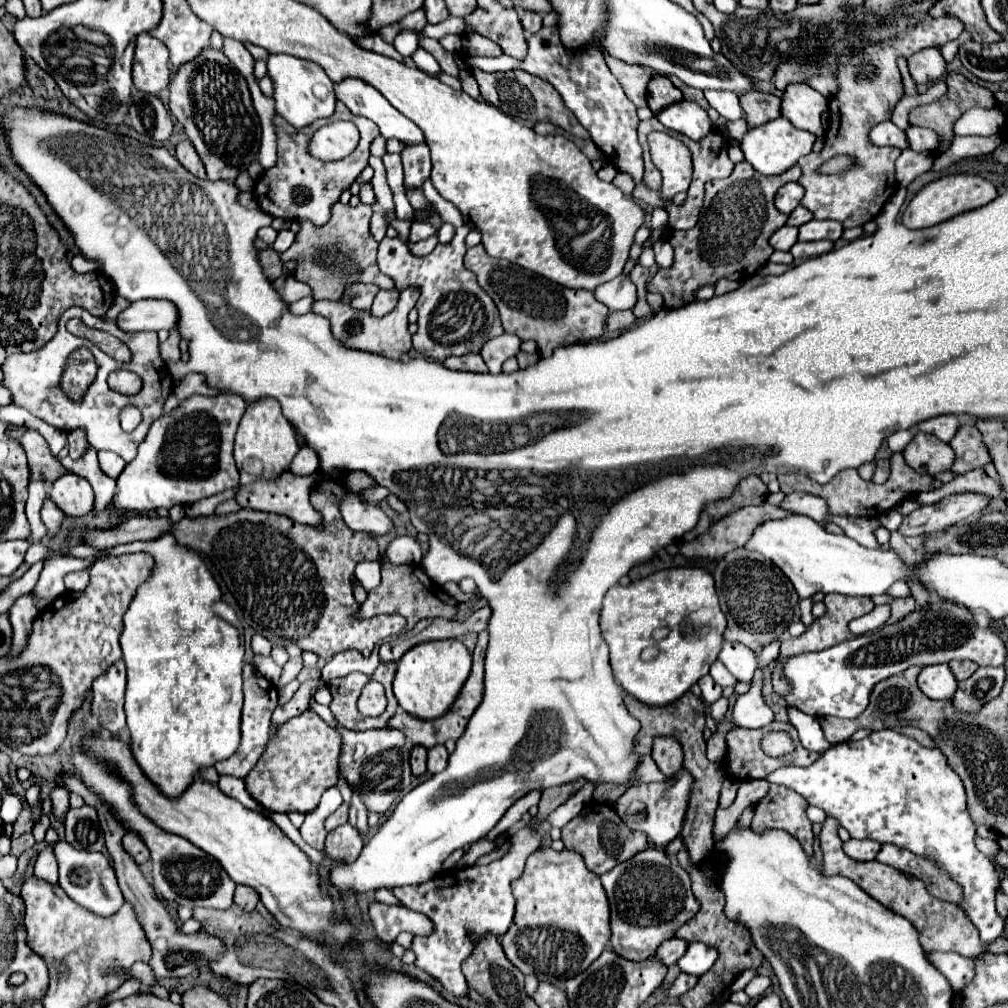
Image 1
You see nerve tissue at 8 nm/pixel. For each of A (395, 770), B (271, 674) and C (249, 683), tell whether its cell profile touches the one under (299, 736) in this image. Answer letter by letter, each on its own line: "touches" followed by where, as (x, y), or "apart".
A: touches (340, 746)
B: apart
C: touches (258, 760)

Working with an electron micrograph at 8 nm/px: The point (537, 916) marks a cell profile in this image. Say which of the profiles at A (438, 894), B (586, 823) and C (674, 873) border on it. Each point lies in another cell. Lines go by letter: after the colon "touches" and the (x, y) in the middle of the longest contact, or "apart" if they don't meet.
A: touches (512, 892)
B: touches (583, 860)
C: touches (609, 910)

